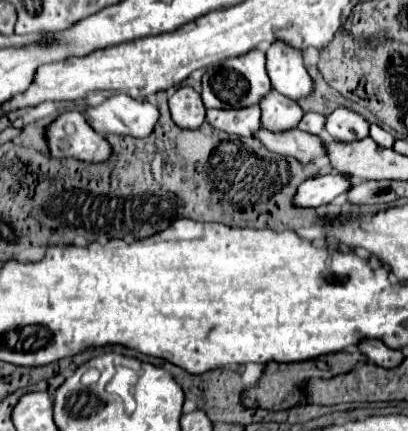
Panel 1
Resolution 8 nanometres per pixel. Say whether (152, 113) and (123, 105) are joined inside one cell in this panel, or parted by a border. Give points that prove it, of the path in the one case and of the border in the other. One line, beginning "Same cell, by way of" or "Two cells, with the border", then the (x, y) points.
Same cell, by way of (134, 110)

